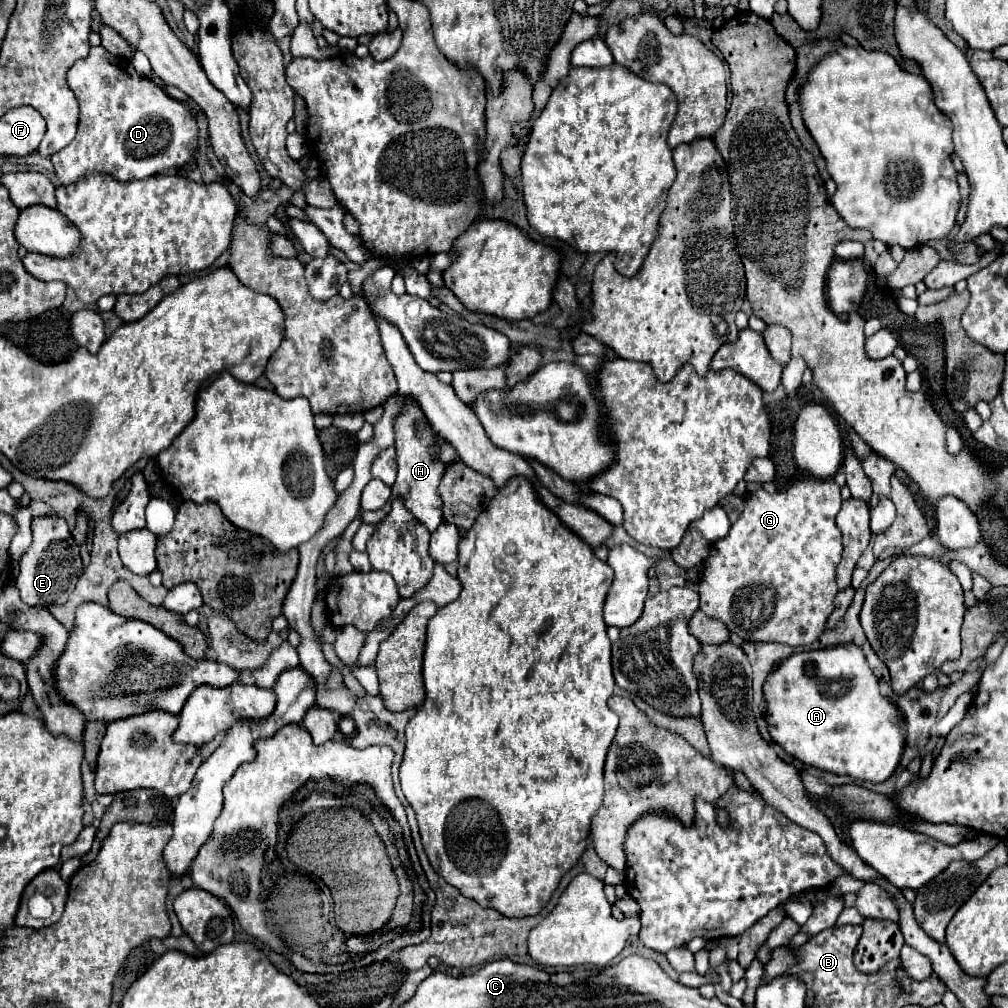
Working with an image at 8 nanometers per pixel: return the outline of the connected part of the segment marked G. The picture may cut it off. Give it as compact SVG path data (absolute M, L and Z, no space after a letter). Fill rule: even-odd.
M805 478L783 492L765 492L763 488L749 494L745 510L731 526L729 534L713 542L709 558L703 568L703 578L697 584L701 596L701 610L721 620L733 634L747 642L781 642L789 646L809 646L823 630L833 600L839 592L835 584L835 570L841 562L843 546L835 516L841 508L841 494L835 480Z

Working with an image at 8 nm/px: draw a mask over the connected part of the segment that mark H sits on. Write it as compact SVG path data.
M405 398L405 410L397 414L395 428L395 450L397 450L397 480L391 486L392 502L397 496L403 496L407 500L407 508L413 512L417 520L421 520L431 532L443 522L443 502L437 494L437 486L441 484L441 476L445 474L445 464L439 460L439 444L437 436L433 432L431 422L427 422L425 414L421 414L421 406L413 402L413 398Z

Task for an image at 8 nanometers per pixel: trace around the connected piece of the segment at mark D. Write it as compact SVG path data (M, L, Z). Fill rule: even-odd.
M103 46L91 48L85 58L77 60L69 68L67 84L79 102L81 116L73 142L51 156L55 174L61 184L77 182L89 172L111 174L117 180L143 180L167 168L181 168L197 156L199 126L195 116L181 102L167 96L167 92L157 82L139 76L127 58L113 56Z

